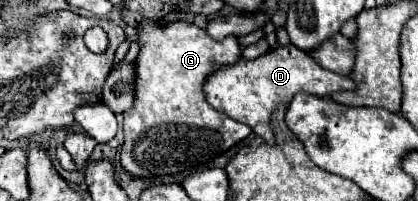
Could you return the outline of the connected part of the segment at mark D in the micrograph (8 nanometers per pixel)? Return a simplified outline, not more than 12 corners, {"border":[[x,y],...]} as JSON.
{"border":[[293,45],[207,75],[213,109],[275,145],[269,123],[299,91],[355,89]]}

